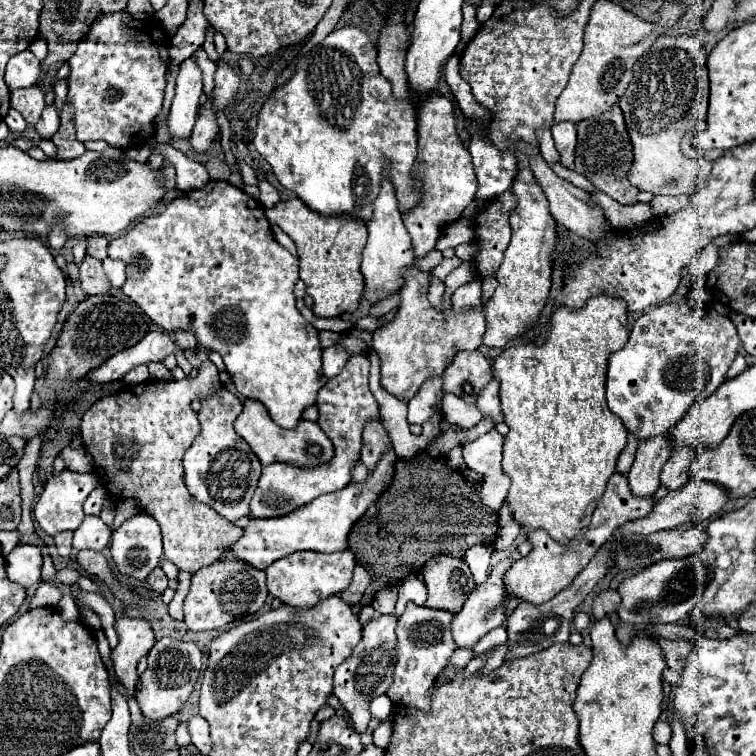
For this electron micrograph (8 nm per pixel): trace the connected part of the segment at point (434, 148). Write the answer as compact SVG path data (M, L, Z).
M432 94L418 104L418 160L414 176L424 184L424 200L412 212L404 214L404 226L412 236L416 258L434 250L440 232L450 224L450 218L460 218L464 208L472 204L476 194L476 176L472 158L466 146L460 142L454 124L454 106L448 98Z

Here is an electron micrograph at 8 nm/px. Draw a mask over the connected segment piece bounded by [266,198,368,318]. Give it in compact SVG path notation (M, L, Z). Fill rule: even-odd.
M292 198L292 200L280 200L274 208L266 210L268 222L280 226L296 244L298 250L298 260L300 260L300 278L306 284L306 294L312 296L314 306L312 312L318 318L336 318L344 312L356 312L360 298L362 298L362 288L364 288L364 278L360 274L360 262L362 262L362 250L366 246L366 224L352 216L332 216L326 218L322 214L312 212L308 206L304 206L302 200Z

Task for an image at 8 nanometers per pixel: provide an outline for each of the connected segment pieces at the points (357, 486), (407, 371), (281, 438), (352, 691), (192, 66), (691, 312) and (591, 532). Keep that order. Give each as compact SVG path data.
M386 450L384 456L378 460L376 470L368 470L368 478L364 482L350 482L340 492L320 496L320 498L312 500L312 504L298 508L296 512L292 512L288 516L250 518L248 526L244 528L244 536L240 536L240 540L236 540L236 544L230 544L218 560L232 556L258 570L266 570L274 560L280 560L298 550L316 550L316 552L346 550L348 534L350 534L350 528L354 526L354 522L388 488L392 476L394 476L394 462L396 462L394 450Z
M410 266L404 274L406 284L402 286L402 290L398 292L402 298L400 310L396 314L396 318L386 324L384 328L378 328L374 332L374 352L380 356L380 374L382 374L382 386L394 394L396 398L400 398L402 402L410 402L410 398L414 398L420 390L420 386L434 378L444 374L444 370L448 368L448 364L452 364L454 356L462 350L476 350L482 344L482 336L486 332L486 320L484 320L484 310L482 308L466 308L466 310L436 310L430 306L426 292L428 292L428 274L416 270L414 266Z
M256 400L244 402L244 410L236 418L234 426L236 426L236 432L250 444L252 452L260 458L262 466L268 466L274 462L284 462L284 464L292 464L298 468L310 468L310 466L328 464L330 458L334 456L334 446L332 446L330 438L324 434L324 430L316 422L300 420L298 428L284 430L268 416L268 410Z
M378 616L370 620L364 626L364 636L362 642L356 646L352 656L344 660L336 672L334 672L334 696L342 702L350 718L354 720L354 726L358 732L364 732L370 722L370 700L384 694L388 690L388 684L392 684L392 672L394 672L394 662L396 662L396 616Z
M190 56L180 64L180 72L176 78L176 96L172 100L172 110L168 116L172 142L188 138L192 134L200 96L202 96L202 72L196 64L196 58Z
M690 298L660 304L636 320L624 350L610 356L608 408L638 442L660 436L682 420L692 404L718 390L726 380L738 346L736 326L730 318L716 314L714 308L702 308Z
M614 474L608 480L606 492L604 496L598 500L598 506L592 514L592 522L576 536L576 540L572 540L568 546L560 546L556 544L556 540L552 540L544 530L534 530L530 532L528 540L532 542L532 552L514 562L506 574L504 574L504 590L508 596L520 600L520 602L528 602L528 604L544 604L550 598L554 598L558 592L562 592L566 586L572 584L572 580L578 576L578 572L592 560L592 556L596 554L596 550L612 536L612 532L636 518L646 516L654 506L652 498L636 498L632 496L630 488L628 488L628 480L624 474Z

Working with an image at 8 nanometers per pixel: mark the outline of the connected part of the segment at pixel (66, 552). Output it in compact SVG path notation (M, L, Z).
M72 532L56 534L54 536L54 544L56 544L60 556L70 556L70 550L72 550Z

